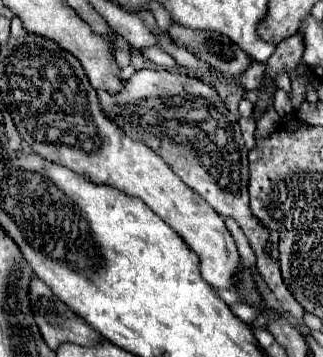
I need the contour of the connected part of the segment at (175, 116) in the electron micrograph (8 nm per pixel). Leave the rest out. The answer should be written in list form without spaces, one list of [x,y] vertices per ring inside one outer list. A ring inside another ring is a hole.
[[[141,69],[125,81],[125,87],[109,95],[97,91],[103,111],[131,137],[147,143],[195,193],[199,193],[219,215],[231,217],[247,235],[257,257],[257,269],[267,287],[279,299],[283,311],[303,321],[303,307],[295,301],[281,279],[279,261],[267,251],[269,229],[255,219],[249,207],[249,163],[247,147],[233,113],[221,101],[217,89],[203,79],[185,71],[169,73],[157,69]]]

